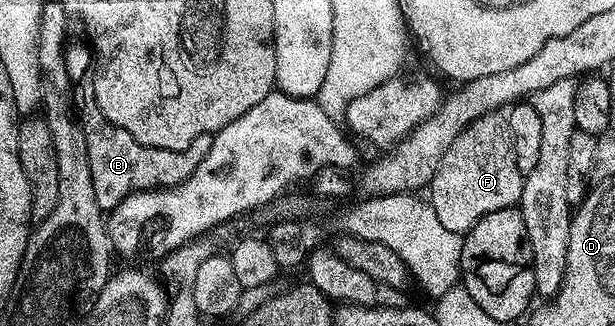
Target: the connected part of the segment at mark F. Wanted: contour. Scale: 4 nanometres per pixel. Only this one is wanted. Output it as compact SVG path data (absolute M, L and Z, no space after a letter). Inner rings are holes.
M506 112L486 113L466 125L461 135L457 135L457 139L449 143L445 155L441 155L441 163L429 186L429 200L433 211L437 211L437 219L441 219L442 225L448 231L466 235L485 215L520 204L524 176L525 174L517 167L513 155L513 135L509 135Z

